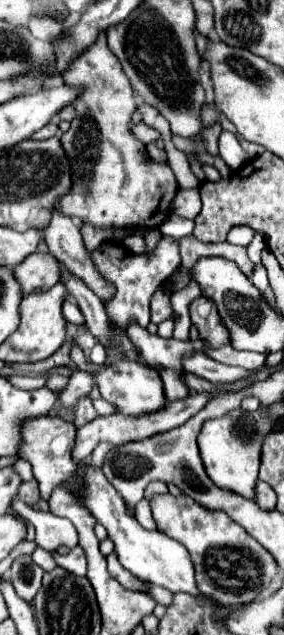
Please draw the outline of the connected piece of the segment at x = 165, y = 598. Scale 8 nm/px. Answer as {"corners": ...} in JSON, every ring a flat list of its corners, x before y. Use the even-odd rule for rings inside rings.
{"corners":[[151,584,149,594,151,594,151,598,155,598,159,604,165,604,165,606,171,606,171,604,173,604,173,594,167,592,163,586,155,586,155,584]]}

